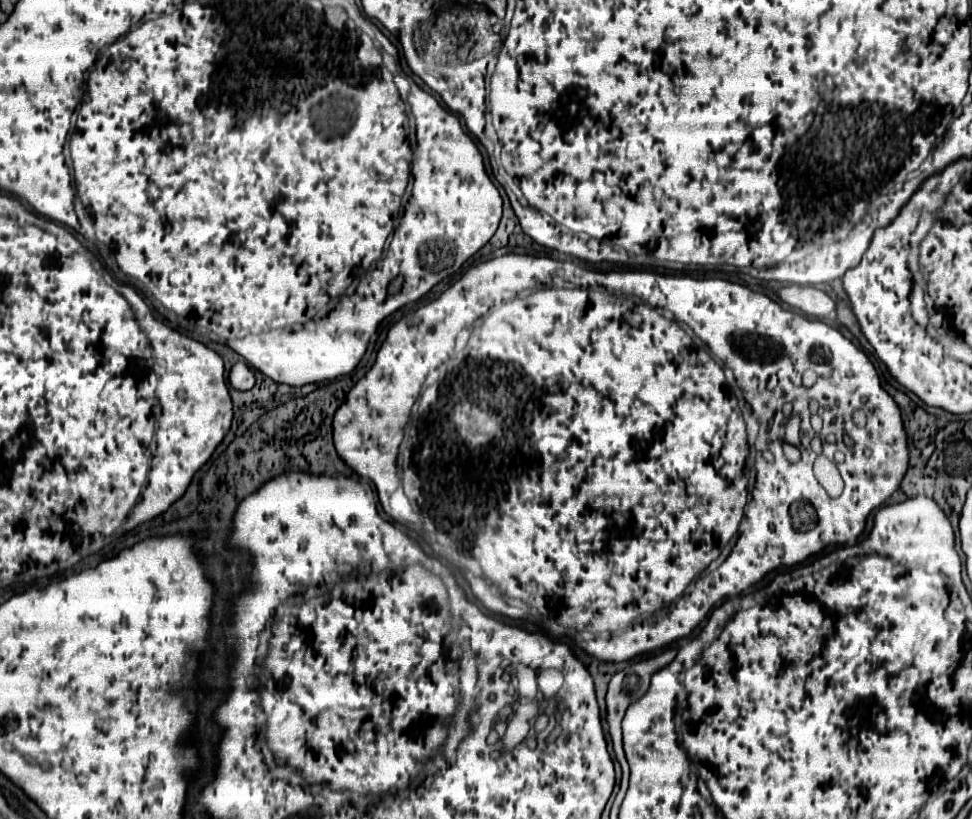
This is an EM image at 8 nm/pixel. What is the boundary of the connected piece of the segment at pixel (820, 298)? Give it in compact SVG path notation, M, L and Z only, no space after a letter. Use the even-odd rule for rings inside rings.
M785 286L779 292L779 298L789 304L791 308L801 310L807 316L817 316L817 318L827 318L835 314L835 302L819 288L813 286Z

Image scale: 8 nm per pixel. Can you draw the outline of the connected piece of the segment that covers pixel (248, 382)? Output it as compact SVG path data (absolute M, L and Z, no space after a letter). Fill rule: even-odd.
M237 362L231 368L229 382L237 390L251 390L255 386L255 370L249 364L245 364L245 362Z

